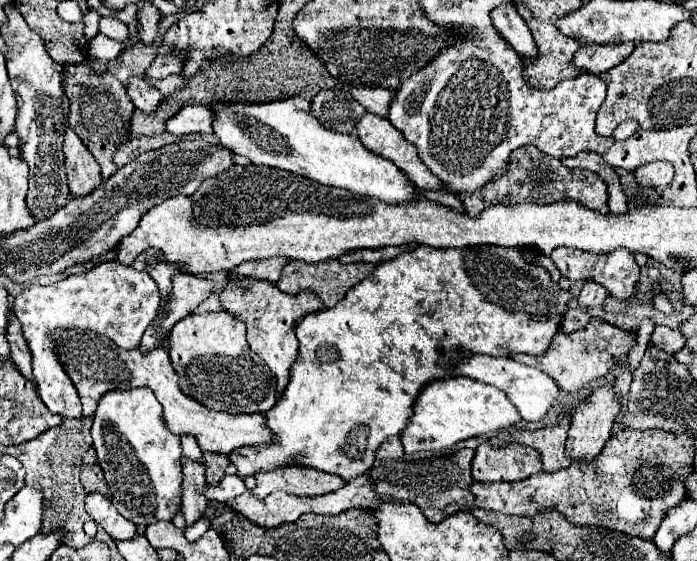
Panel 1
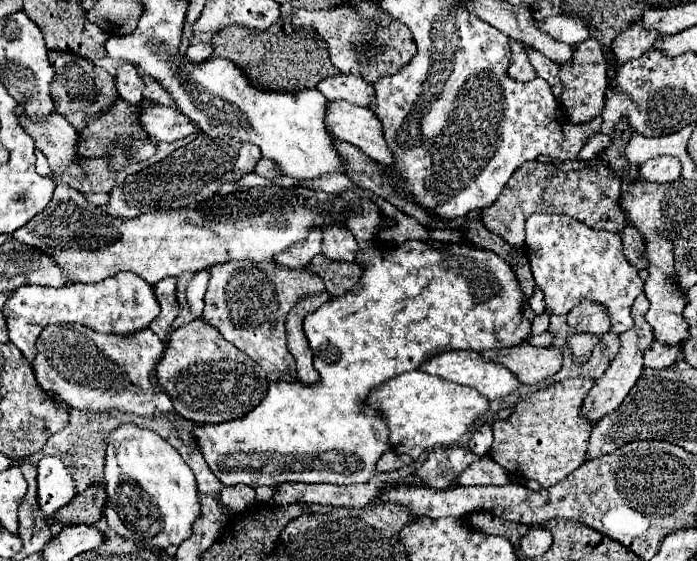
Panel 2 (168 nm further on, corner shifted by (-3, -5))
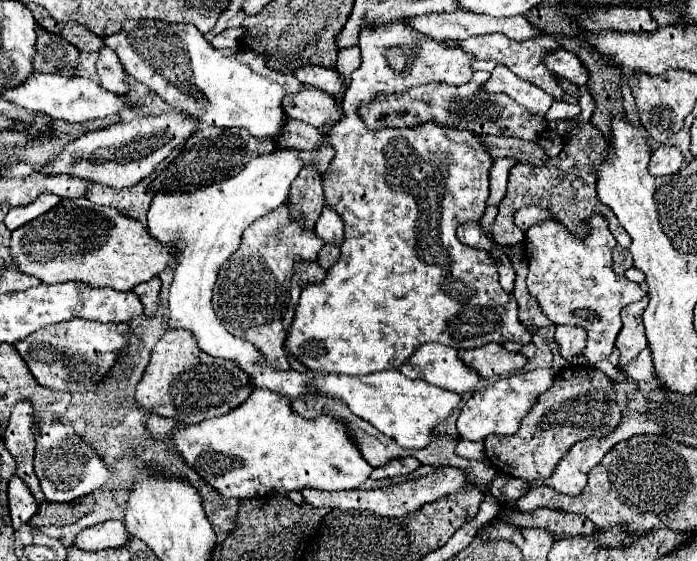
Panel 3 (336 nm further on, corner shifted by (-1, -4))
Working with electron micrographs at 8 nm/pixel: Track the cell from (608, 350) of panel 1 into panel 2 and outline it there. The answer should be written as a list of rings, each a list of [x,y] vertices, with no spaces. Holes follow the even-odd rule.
[[[520,343],[508,349],[490,349],[482,351],[482,355],[498,365],[510,369],[518,381],[526,385],[536,385],[546,377],[552,377],[562,367],[562,351],[554,347],[532,347],[528,343]]]

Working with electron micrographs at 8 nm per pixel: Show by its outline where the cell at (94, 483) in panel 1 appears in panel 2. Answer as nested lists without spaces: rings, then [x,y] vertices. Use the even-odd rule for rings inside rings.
[[[92,485],[86,491],[78,493],[74,501],[64,505],[54,513],[54,521],[62,525],[78,525],[78,523],[96,523],[102,517],[106,505],[106,491],[100,485]]]

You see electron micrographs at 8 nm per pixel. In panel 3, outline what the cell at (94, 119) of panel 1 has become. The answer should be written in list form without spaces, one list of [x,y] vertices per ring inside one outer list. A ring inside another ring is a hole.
[[[36,28],[36,60],[34,66],[44,74],[60,74],[60,76],[76,76],[76,64],[80,64],[80,52],[70,42],[60,36],[46,32],[44,28]]]

